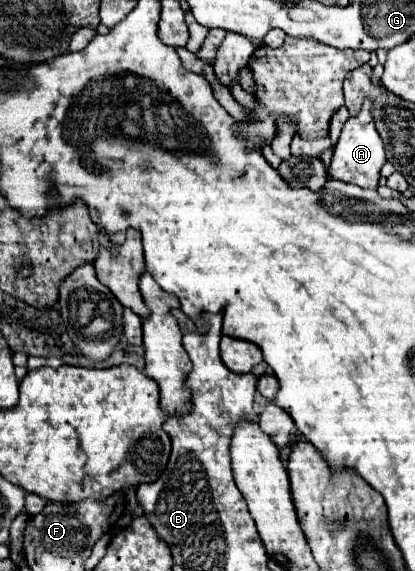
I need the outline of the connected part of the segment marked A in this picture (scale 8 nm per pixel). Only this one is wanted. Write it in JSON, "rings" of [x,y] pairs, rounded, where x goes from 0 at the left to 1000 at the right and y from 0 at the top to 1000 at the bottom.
{"rings":[[[884,173],[875,180],[875,191],[860,205],[846,205],[831,219],[827,229],[812,243],[812,254],[802,261],[802,278],[798,278],[798,292],[793,292],[793,310],[798,313],[817,313],[831,320],[851,320],[865,324],[875,331],[908,331],[913,320],[913,299],[928,285],[928,257],[923,247],[904,226],[899,205],[894,205],[894,177]]]}

